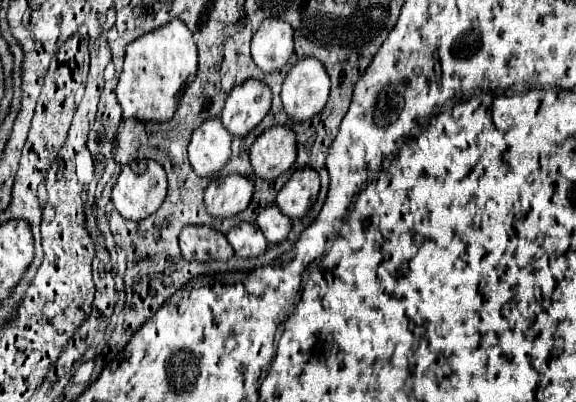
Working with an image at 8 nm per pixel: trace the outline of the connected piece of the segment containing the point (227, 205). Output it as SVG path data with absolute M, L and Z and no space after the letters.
M241 173L213 179L205 189L205 207L215 217L233 217L247 209L253 197L253 181Z

